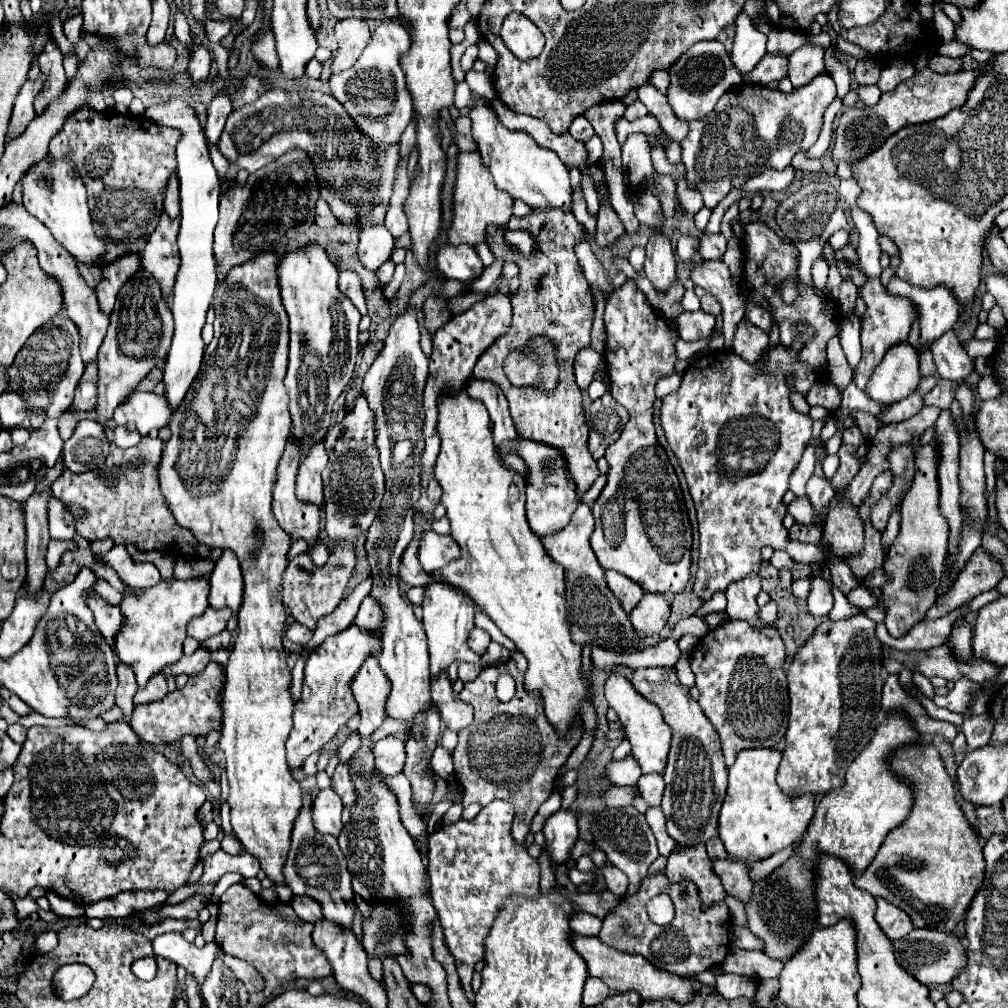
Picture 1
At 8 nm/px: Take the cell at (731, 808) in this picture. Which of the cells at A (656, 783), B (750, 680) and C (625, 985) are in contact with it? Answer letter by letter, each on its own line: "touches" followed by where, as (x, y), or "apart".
A: apart
B: touches (747, 749)
C: apart

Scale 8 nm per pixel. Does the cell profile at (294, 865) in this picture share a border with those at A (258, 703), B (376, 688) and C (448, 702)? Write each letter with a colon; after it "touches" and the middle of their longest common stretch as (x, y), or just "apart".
A: touches (290, 841)
B: apart
C: apart

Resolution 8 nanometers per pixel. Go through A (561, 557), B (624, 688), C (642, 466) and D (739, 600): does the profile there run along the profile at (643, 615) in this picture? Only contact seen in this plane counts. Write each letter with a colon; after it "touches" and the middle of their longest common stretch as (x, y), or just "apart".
A: touches (632, 625)
B: apart
C: touches (653, 593)
D: apart

